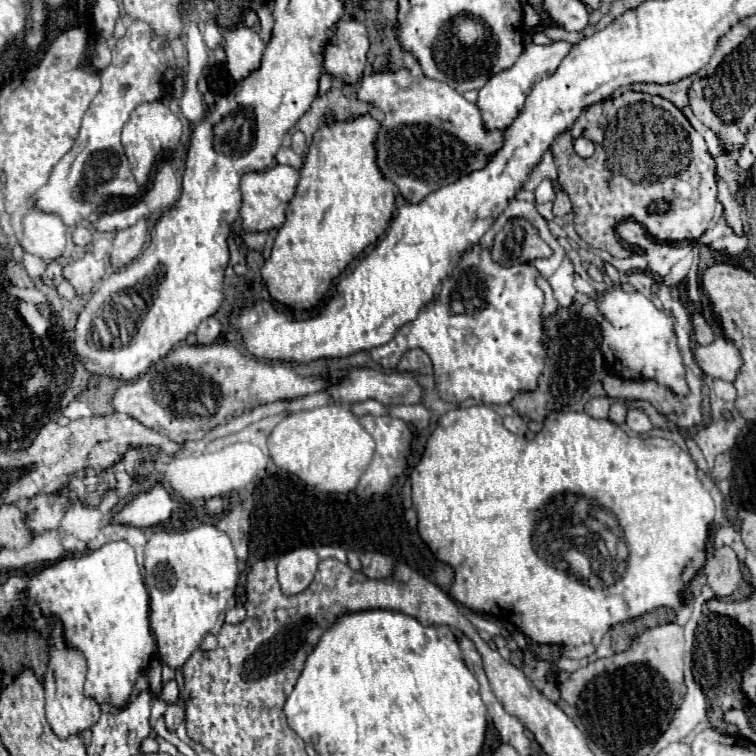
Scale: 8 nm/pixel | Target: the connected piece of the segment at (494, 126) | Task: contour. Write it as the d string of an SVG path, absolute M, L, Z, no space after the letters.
M553 42L549 46L527 44L523 54L517 58L517 62L511 68L491 76L477 96L477 106L481 110L485 130L503 130L507 124L511 124L511 120L519 114L519 108L523 108L523 100L527 98L527 92L547 74L551 76L569 50L571 50L571 44L567 42Z

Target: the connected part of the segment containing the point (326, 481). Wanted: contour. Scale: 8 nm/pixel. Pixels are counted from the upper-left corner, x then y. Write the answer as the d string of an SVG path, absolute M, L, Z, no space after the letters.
M327 404L321 408L287 414L273 428L267 444L271 458L279 468L297 474L305 484L327 494L353 492L375 452L371 434L343 404Z

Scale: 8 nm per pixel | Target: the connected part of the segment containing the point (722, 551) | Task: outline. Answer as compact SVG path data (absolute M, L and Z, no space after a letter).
M729 546L717 548L715 554L707 558L701 572L717 596L729 596L741 582L739 560Z

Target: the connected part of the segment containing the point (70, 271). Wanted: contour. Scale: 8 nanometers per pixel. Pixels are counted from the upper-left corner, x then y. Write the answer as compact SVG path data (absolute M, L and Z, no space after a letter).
M87 252L81 260L75 260L63 268L65 280L77 290L77 296L87 296L95 282L99 282L105 274L105 262L95 258L91 252Z

